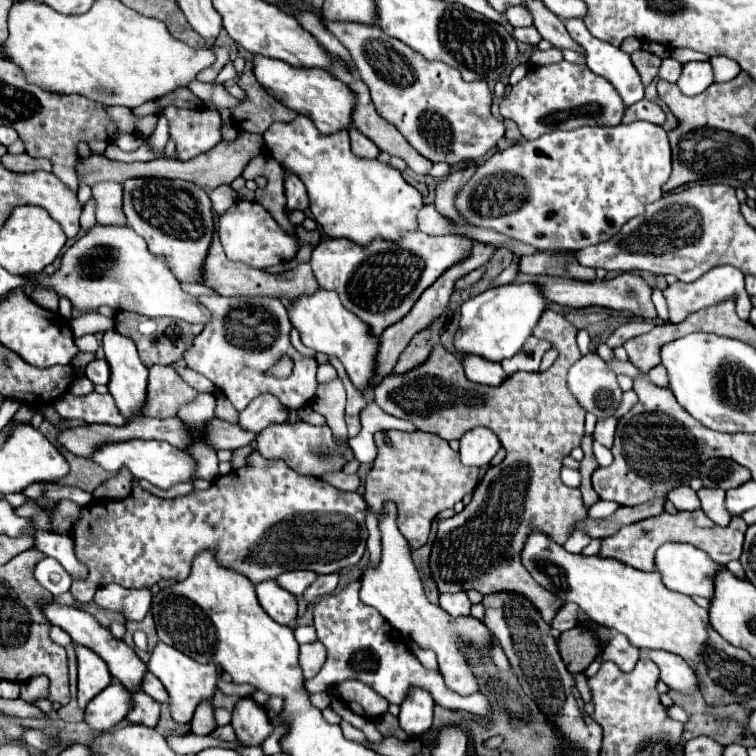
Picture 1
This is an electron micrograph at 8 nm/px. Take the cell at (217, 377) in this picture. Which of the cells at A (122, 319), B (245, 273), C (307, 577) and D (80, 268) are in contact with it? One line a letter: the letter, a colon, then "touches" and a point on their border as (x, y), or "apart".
A: touches (192, 341)
B: touches (248, 296)
C: apart
D: touches (206, 308)

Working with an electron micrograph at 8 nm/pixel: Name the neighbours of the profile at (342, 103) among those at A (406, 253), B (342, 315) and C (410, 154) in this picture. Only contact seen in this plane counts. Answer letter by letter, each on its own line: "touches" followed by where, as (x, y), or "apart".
A: apart
B: apart
C: touches (350, 90)

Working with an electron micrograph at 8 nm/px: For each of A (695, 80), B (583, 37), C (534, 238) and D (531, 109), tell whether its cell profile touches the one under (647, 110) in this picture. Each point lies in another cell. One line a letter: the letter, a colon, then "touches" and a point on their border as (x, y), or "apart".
A: apart
B: touches (635, 102)
C: touches (641, 120)
D: touches (623, 114)

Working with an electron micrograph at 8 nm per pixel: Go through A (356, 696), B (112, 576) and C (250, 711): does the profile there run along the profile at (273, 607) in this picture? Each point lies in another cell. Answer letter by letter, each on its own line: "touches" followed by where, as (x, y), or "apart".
A: apart
B: touches (264, 581)
C: apart

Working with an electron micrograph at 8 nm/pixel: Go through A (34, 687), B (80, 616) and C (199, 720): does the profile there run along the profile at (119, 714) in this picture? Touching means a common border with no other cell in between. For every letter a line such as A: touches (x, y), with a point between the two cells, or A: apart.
A: apart
B: touches (123, 684)
C: apart

